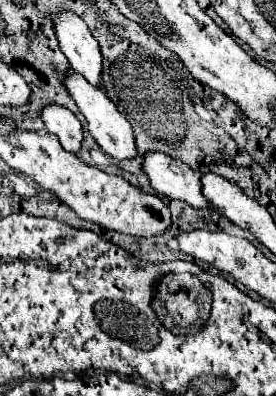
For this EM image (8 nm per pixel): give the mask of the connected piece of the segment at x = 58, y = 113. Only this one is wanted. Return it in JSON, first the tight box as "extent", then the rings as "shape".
{"extent":[40,103,82,153],"shape":[[[56,103],[44,105],[40,111],[40,117],[46,125],[46,129],[54,135],[58,135],[62,147],[70,153],[78,153],[82,147],[82,125],[76,119],[76,115]]]}

